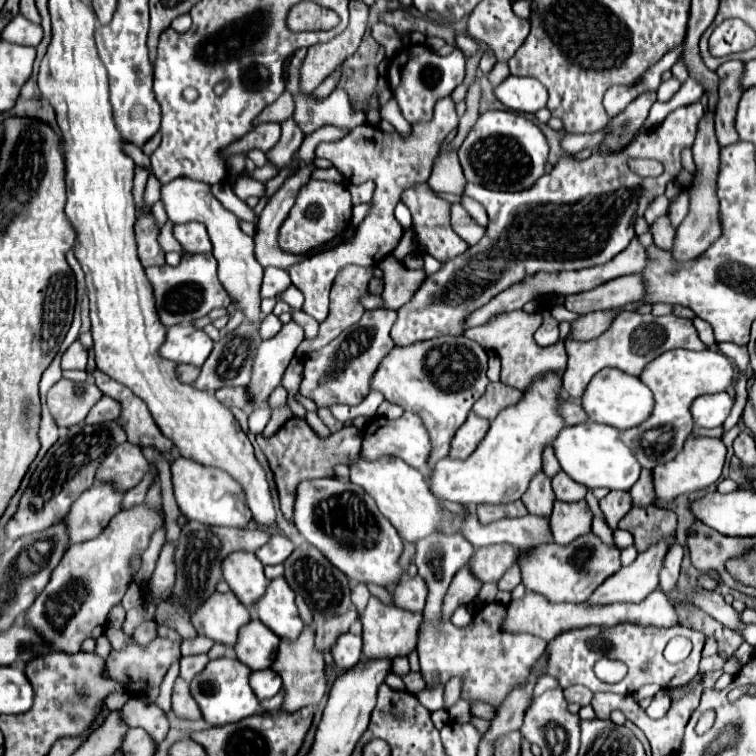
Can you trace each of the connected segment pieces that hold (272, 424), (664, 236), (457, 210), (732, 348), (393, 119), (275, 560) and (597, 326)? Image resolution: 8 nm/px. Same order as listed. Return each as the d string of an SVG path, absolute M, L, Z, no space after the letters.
M284 404L284 406L278 406L278 408L272 408L272 416L270 416L270 422L268 422L268 426L264 428L264 436L270 436L270 434L274 434L286 420L290 420L292 418L292 410L290 410L290 406L288 404Z
M668 216L658 218L658 220L650 226L650 232L652 232L652 236L654 236L654 244L656 244L660 250L670 250L670 248L672 248L672 240L674 240L676 230L670 226Z
M452 204L450 216L452 216L452 230L454 230L464 242L468 242L470 246L474 246L474 244L478 244L478 242L482 240L482 236L484 236L486 230L484 230L482 226L478 226L478 224L470 218L470 214L468 214L460 204Z
M722 342L718 344L718 348L720 348L720 352L724 356L728 356L740 368L740 372L746 370L746 366L748 366L748 350L746 348L736 346L736 344L732 344L731 342Z
M395 98L389 100L389 102L381 108L381 117L383 120L390 122L403 136L410 134L411 124L402 116Z
M276 534L276 536L270 538L270 542L266 542L266 546L262 546L256 552L256 556L262 564L282 564L290 556L292 550L294 550L292 540L286 538L286 536Z
M606 310L606 312L590 312L584 318L580 318L578 322L574 322L572 326L572 334L578 340L590 340L598 334L602 334L610 322L614 318L614 310Z

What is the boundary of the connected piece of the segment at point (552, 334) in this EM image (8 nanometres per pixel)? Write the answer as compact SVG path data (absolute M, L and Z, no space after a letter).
M550 310L544 312L544 324L534 332L534 340L540 346L550 346L558 340L558 322L550 316Z

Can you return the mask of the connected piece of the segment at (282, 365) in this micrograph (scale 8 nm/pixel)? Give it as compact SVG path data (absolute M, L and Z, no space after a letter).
M294 320L284 324L274 338L262 340L254 356L252 380L246 386L250 398L250 406L248 406L250 410L268 404L268 396L282 382L286 366L292 360L294 350L302 340L304 340L304 332Z

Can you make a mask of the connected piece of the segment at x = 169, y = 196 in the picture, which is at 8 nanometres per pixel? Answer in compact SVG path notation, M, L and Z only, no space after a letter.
M176 178L174 182L162 184L160 190L160 200L164 202L164 210L168 214L168 220L174 224L180 222L188 222L188 220L196 220L206 224L210 240L214 244L214 258L218 260L218 278L222 282L222 286L226 288L232 304L236 304L236 308L240 312L244 312L244 320L248 322L260 322L262 320L262 312L260 312L260 286L262 286L262 274L264 268L258 264L258 260L254 258L254 240L244 234L238 226L238 218L228 212L212 194L210 194L210 186L198 180L190 180L190 178Z

